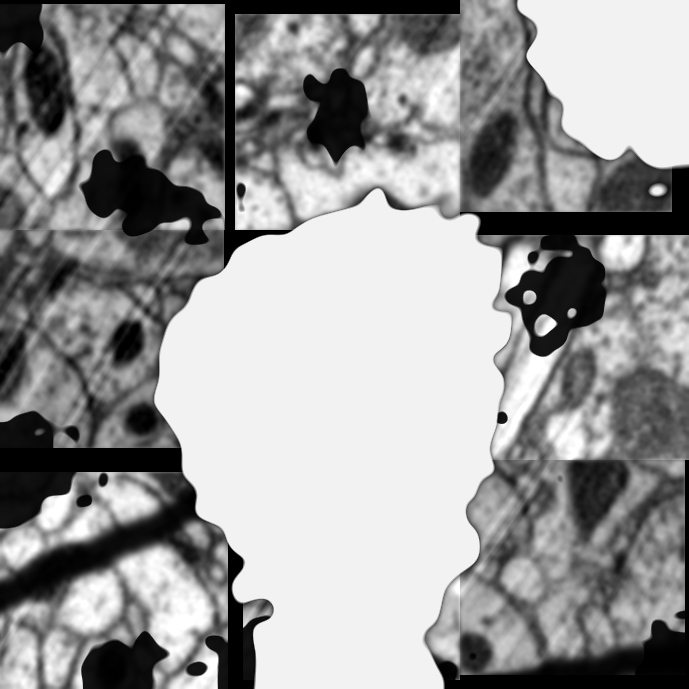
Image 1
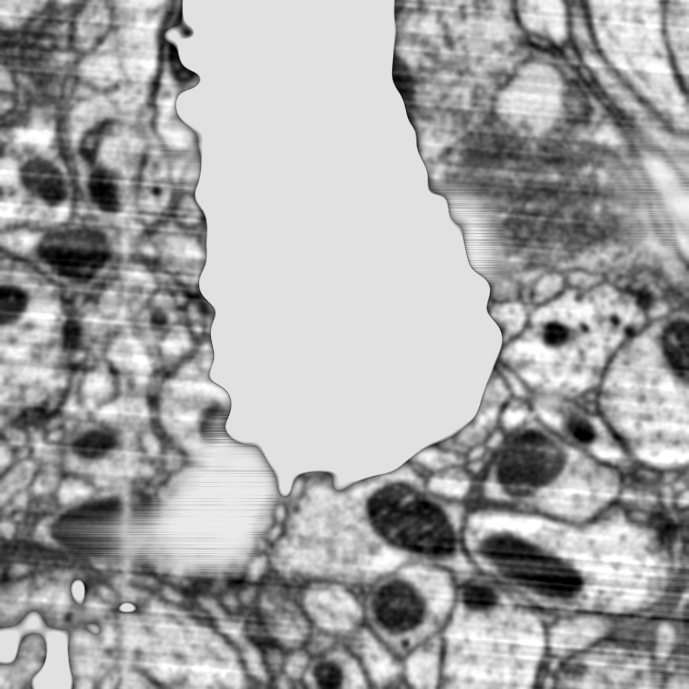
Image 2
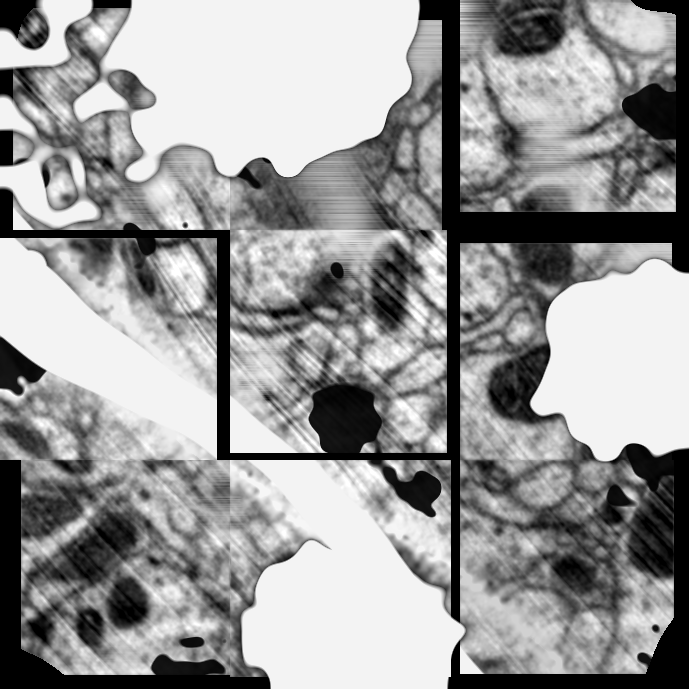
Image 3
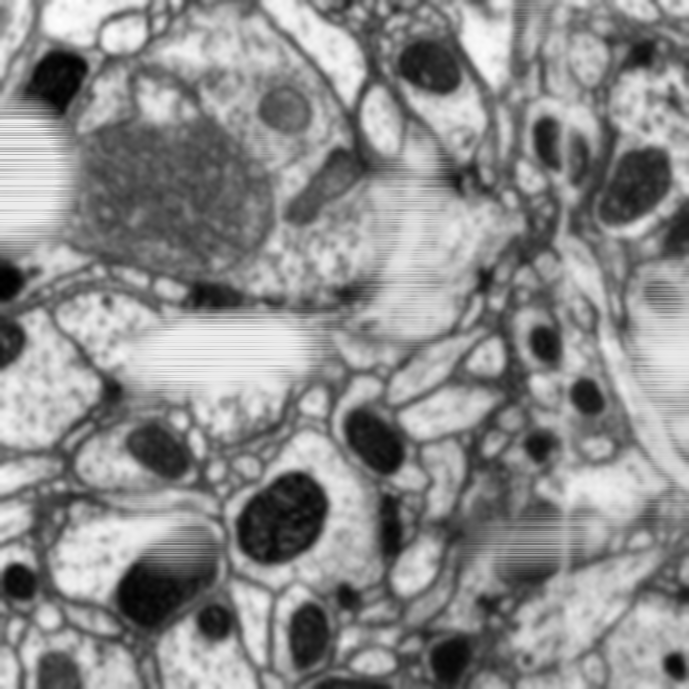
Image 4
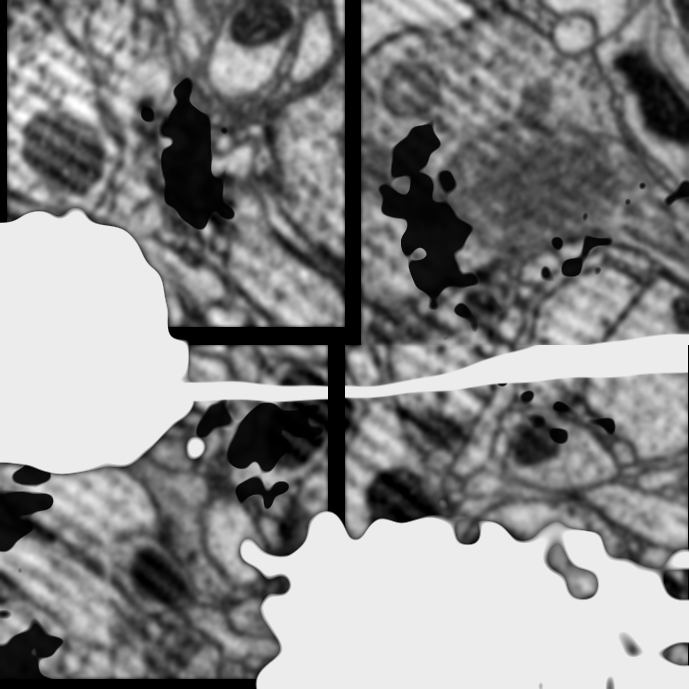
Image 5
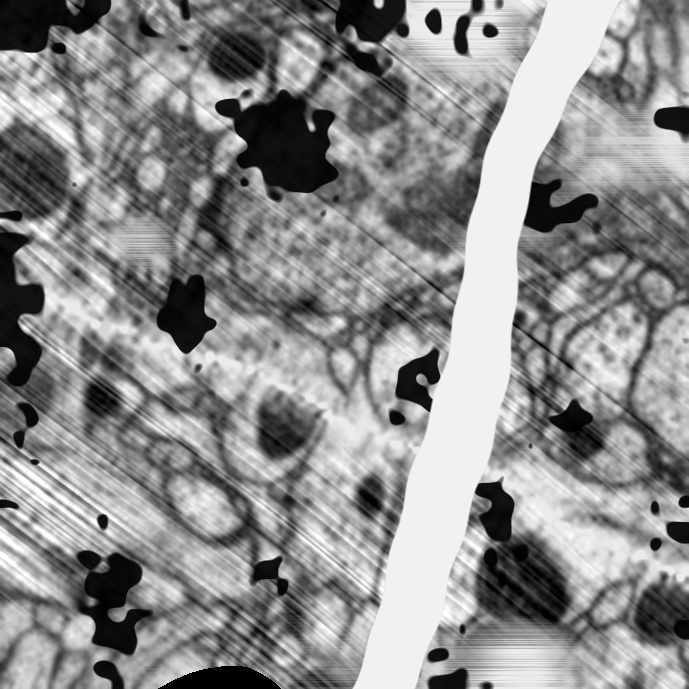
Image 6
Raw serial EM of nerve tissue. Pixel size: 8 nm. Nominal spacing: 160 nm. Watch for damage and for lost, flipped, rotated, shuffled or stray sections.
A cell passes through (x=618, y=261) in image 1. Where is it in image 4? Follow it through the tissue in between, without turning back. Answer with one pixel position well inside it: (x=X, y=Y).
(x=124, y=36)

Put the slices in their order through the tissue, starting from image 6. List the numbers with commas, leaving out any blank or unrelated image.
6, 5, 4, 3, 2, 1

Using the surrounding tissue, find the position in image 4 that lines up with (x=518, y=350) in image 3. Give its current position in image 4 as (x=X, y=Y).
(x=262, y=485)

